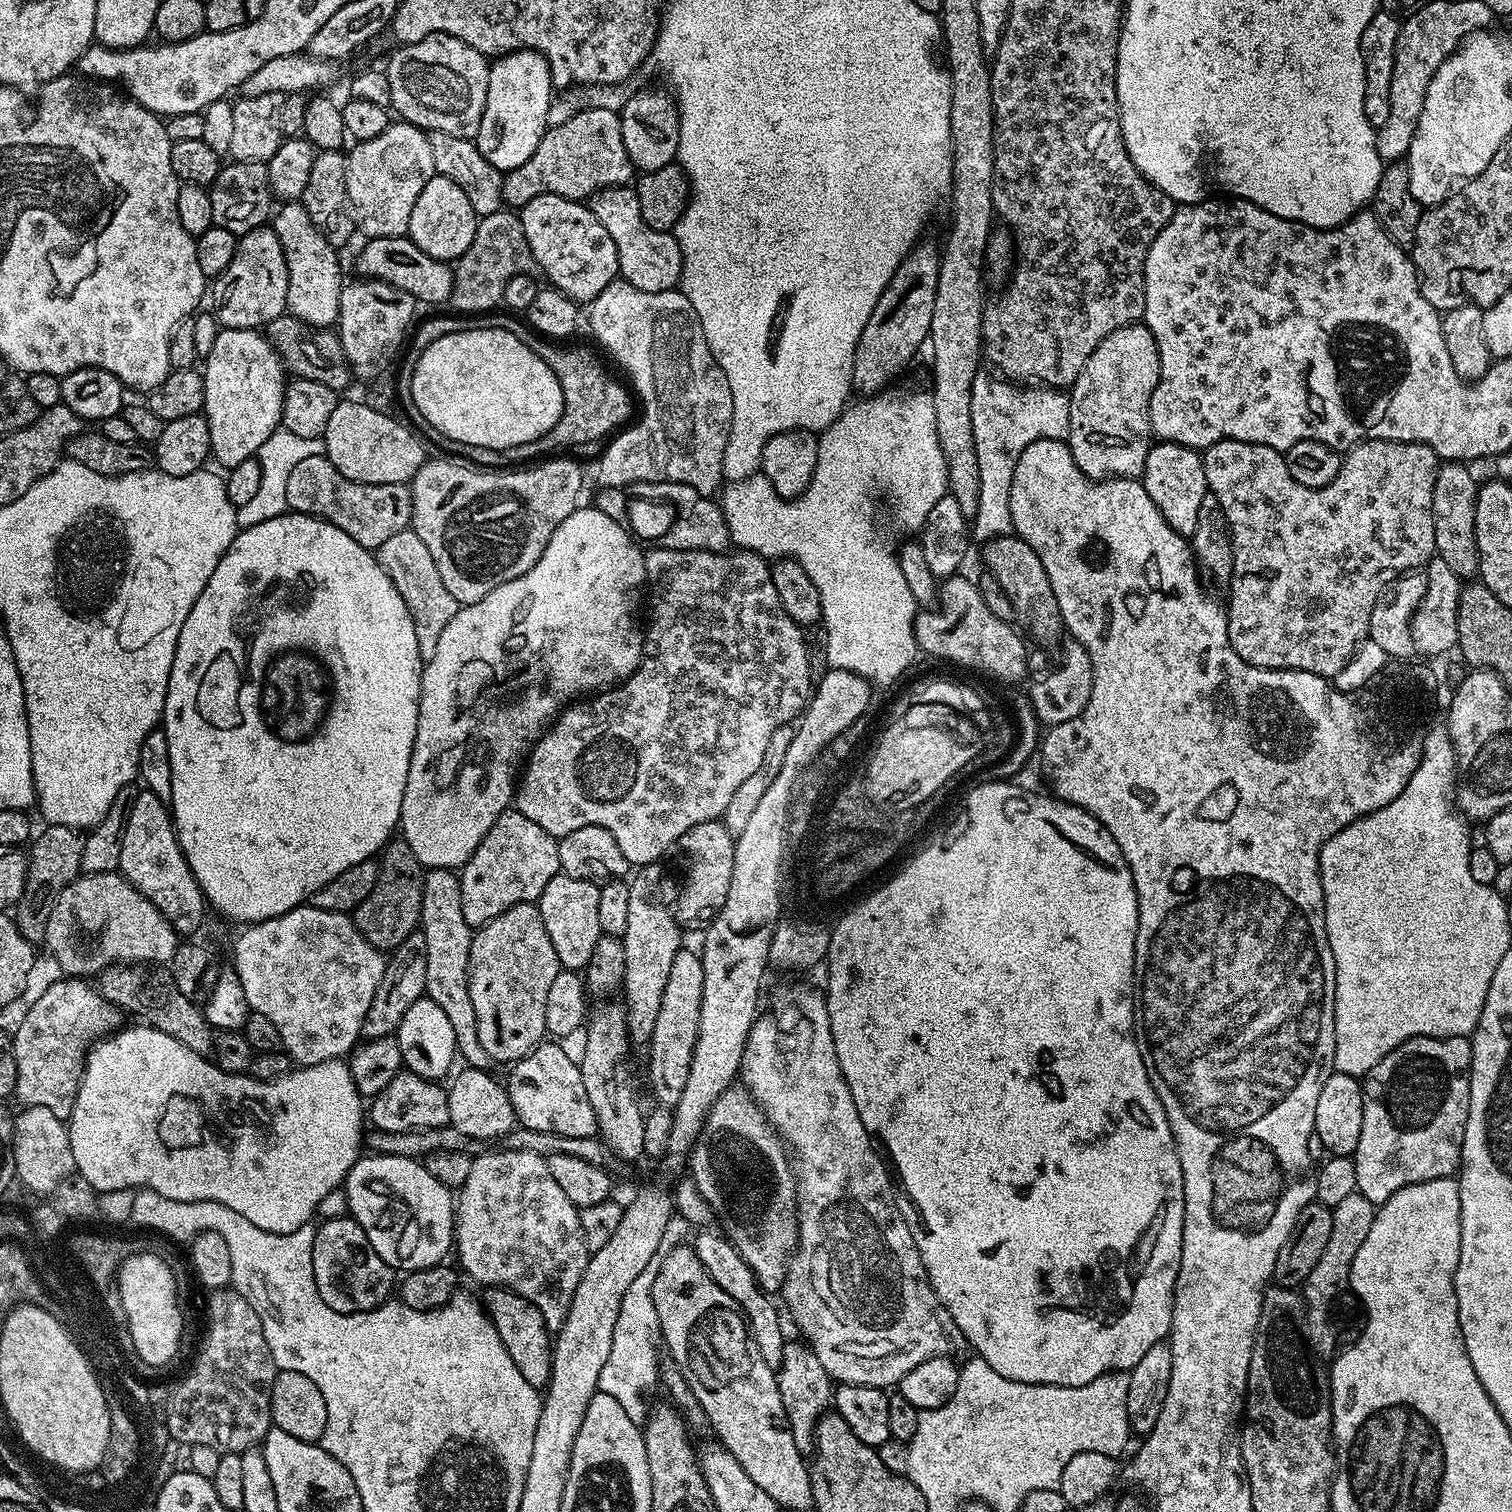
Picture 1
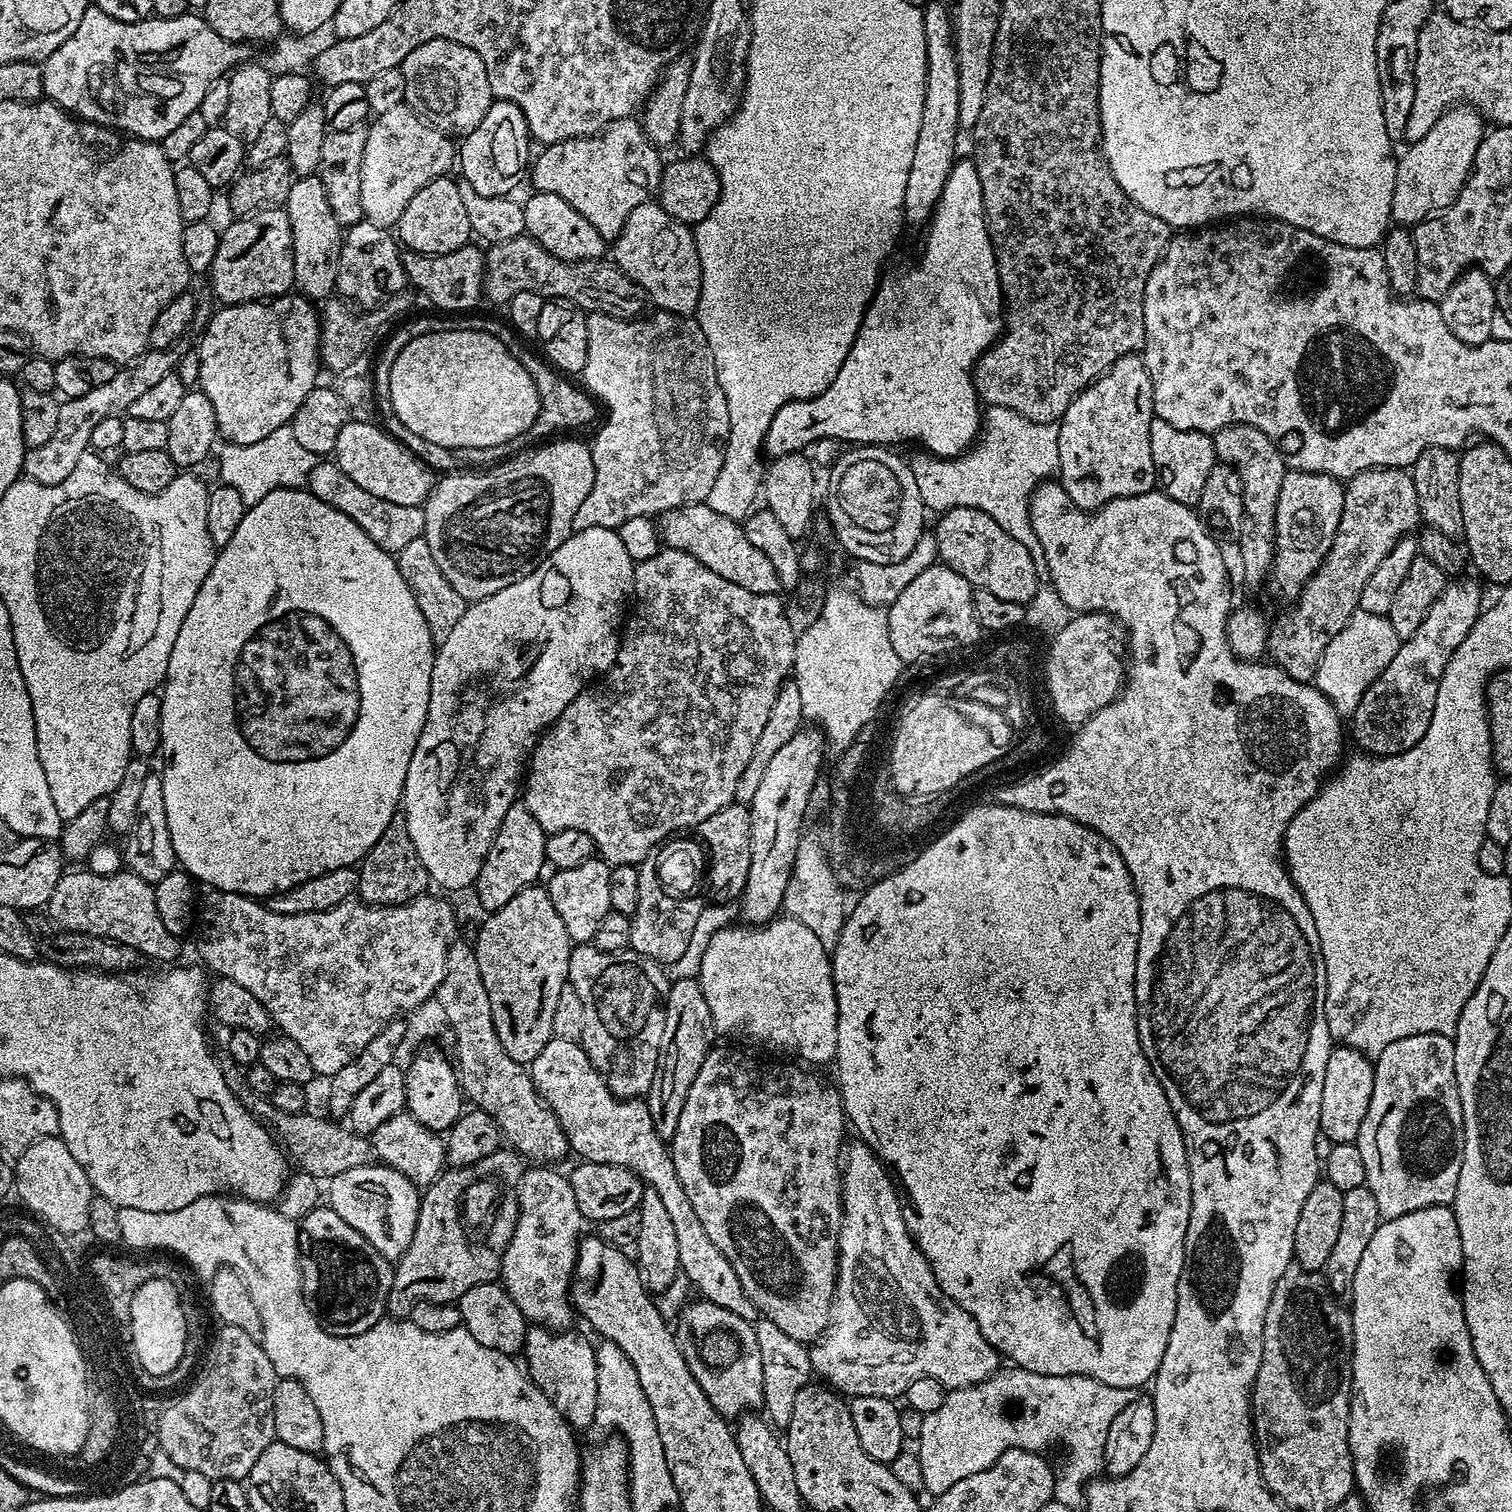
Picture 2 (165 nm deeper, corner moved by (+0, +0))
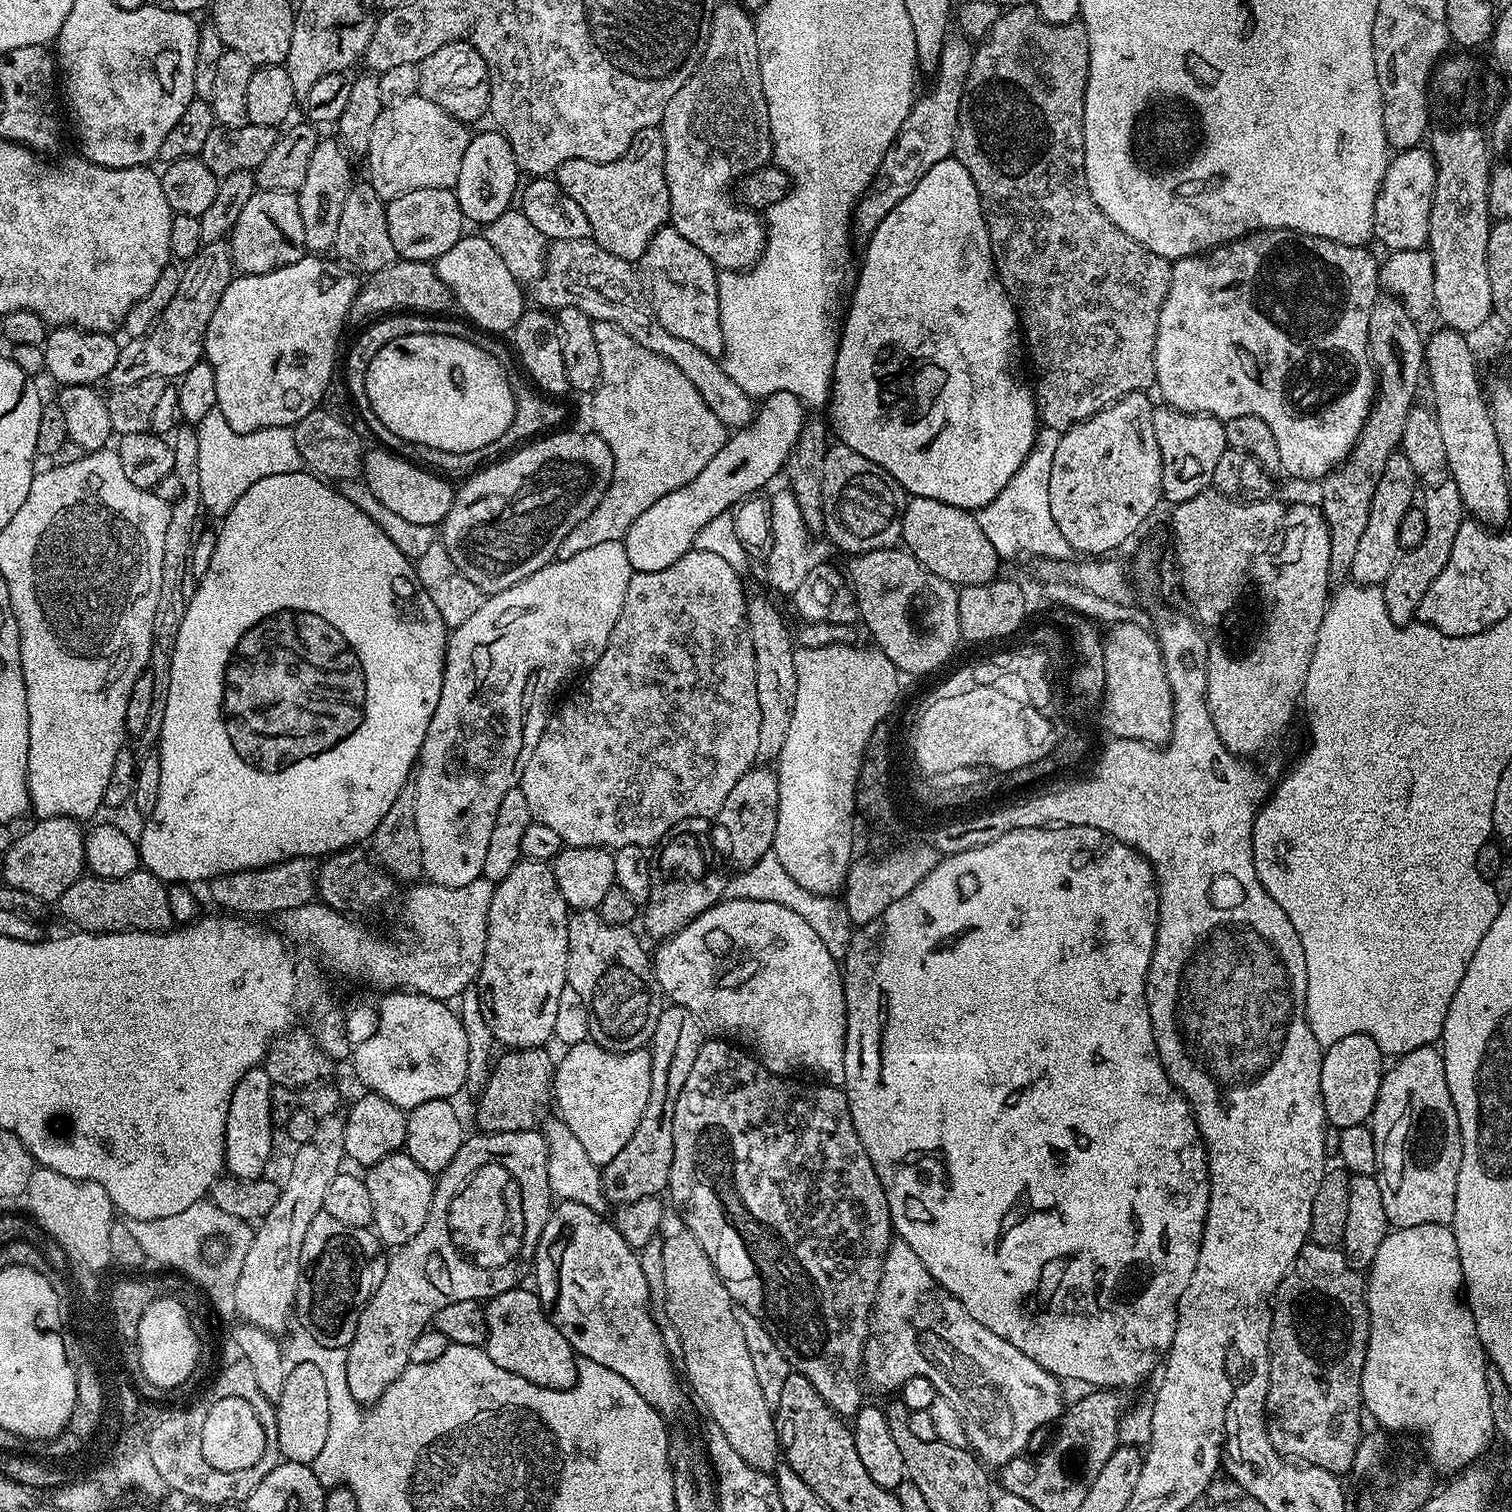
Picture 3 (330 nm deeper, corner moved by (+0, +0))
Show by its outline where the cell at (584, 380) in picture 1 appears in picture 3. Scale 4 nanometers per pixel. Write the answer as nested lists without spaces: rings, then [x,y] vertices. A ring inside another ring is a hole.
[[[393,312],[381,316],[378,320],[373,320],[363,330],[357,331],[360,333],[357,334],[356,341],[348,348],[348,376],[346,375],[346,383],[355,411],[357,413],[364,412],[365,422],[372,427],[373,434],[380,439],[377,441],[383,447],[395,452],[397,456],[404,457],[405,460],[419,462],[421,465],[427,466],[445,477],[460,476],[459,478],[467,478],[472,473],[479,472],[482,468],[487,468],[489,464],[496,463],[497,460],[513,451],[517,446],[523,445],[541,434],[559,429],[563,425],[560,423],[564,420],[564,408],[560,405],[561,401],[559,399],[549,398],[545,393],[533,387],[527,375],[518,367],[509,345],[505,341],[505,345],[500,341],[503,339],[497,338],[492,334],[486,335],[483,328],[476,327],[475,324],[467,319],[451,320],[450,317],[451,315],[448,314]],[[406,334],[446,334],[447,336],[457,336],[475,344],[483,344],[487,352],[494,354],[494,358],[498,358],[498,362],[504,365],[504,369],[508,371],[508,381],[512,387],[514,402],[516,403],[514,422],[510,422],[510,426],[506,430],[506,434],[502,434],[502,438],[490,442],[490,446],[486,446],[482,450],[447,452],[446,450],[434,450],[430,446],[411,444],[408,440],[398,438],[398,434],[390,434],[390,430],[386,430],[384,423],[378,419],[378,414],[374,414],[374,410],[370,406],[370,398],[366,398],[366,370],[370,366],[370,361],[374,358],[374,354],[378,354],[378,350],[382,350],[382,346],[386,346],[386,342],[394,342],[394,338],[402,338]]]

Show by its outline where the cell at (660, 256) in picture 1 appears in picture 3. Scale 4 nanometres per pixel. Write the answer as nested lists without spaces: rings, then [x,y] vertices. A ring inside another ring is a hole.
[[[671,226],[659,228],[650,238],[642,258],[638,261],[638,271],[644,287],[652,301],[654,318],[674,334],[698,346],[706,354],[720,358],[724,355],[724,339],[718,314],[718,269],[694,246],[686,242],[682,234]]]

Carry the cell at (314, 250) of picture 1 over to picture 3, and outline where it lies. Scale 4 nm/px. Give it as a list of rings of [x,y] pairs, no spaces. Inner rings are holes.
[[[317,139],[314,154],[306,169],[306,179],[300,191],[295,193],[298,210],[302,214],[302,234],[304,246],[312,254],[328,254],[334,249],[334,238],[338,238],[338,221],[342,215],[342,205],[346,194],[354,183],[349,153],[342,147],[339,139]]]

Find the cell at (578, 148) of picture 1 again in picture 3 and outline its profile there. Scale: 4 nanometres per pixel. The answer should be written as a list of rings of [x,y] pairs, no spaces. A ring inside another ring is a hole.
[[[659,127],[638,130],[626,150],[614,162],[590,162],[570,158],[554,173],[556,183],[582,206],[592,227],[591,239],[602,250],[629,262],[638,262],[654,234],[670,220],[670,190],[666,186],[666,146]]]

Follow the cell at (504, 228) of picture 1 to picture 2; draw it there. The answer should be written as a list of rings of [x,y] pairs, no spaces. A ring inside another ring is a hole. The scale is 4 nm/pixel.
[[[525,234],[510,238],[510,242],[491,245],[484,258],[484,296],[500,306],[507,305],[514,294],[530,290],[545,298],[569,300],[589,313],[605,312],[611,316],[636,318],[645,311],[644,291],[617,268],[611,259],[573,260],[554,258],[539,242]]]

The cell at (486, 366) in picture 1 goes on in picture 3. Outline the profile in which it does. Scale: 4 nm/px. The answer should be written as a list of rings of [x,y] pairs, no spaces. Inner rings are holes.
[[[406,334],[386,342],[366,370],[366,398],[390,434],[447,452],[490,446],[514,422],[514,394],[504,365],[484,348],[446,334]]]

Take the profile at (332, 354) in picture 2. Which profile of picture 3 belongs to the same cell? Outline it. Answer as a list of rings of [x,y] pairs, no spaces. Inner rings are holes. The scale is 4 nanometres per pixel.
[[[396,259],[390,266],[371,273],[368,280],[359,285],[356,297],[348,311],[348,324],[367,326],[373,320],[393,312],[423,312],[425,314],[444,314],[454,304],[452,291],[438,278],[435,267],[426,260]]]

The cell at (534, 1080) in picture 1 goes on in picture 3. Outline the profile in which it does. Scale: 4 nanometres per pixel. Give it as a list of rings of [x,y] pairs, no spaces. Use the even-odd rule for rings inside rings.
[[[591,1039],[583,1040],[580,1044],[567,1045],[564,1057],[559,1057],[558,1063],[555,1065],[552,1074],[552,1100],[554,1108],[558,1111],[559,1119],[564,1121],[564,1124],[573,1134],[578,1137],[578,1143],[585,1148],[587,1156],[590,1157],[590,1162],[598,1165],[606,1165],[610,1162],[610,1158],[614,1158],[614,1154],[618,1154],[618,1150],[622,1150],[622,1146],[626,1146],[626,1142],[630,1142],[630,1138],[634,1134],[634,1130],[638,1130],[638,1122],[642,1122],[642,1110],[646,1110],[646,1098],[650,1098],[650,1078],[652,1077],[652,1054],[647,1047],[639,1048],[638,1050],[630,1050],[629,1052],[611,1052],[602,1046],[598,1046]]]

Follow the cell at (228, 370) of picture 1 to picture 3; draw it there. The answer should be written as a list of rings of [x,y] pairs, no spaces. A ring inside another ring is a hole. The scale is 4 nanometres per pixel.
[[[305,254],[301,260],[285,268],[279,268],[257,276],[237,275],[226,286],[226,294],[222,294],[222,302],[218,302],[218,310],[214,310],[214,318],[210,318],[210,326],[206,326],[204,335],[203,359],[214,370],[214,386],[218,386],[217,409],[226,418],[230,430],[235,432],[257,432],[263,428],[292,428],[306,414],[321,407],[323,391],[334,377],[336,368],[336,339],[343,334],[348,324],[348,311],[356,297],[358,276],[353,269],[345,266],[335,258],[325,258],[320,254]]]

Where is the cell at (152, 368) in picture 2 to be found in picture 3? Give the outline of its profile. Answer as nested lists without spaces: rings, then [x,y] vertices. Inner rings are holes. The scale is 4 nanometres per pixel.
[[[215,240],[201,244],[195,258],[183,265],[178,290],[174,298],[170,298],[170,306],[162,310],[148,333],[137,340],[128,340],[121,347],[107,383],[118,389],[134,386],[134,382],[147,376],[179,378],[190,370],[190,366],[201,363],[206,326],[210,326],[210,318],[214,318],[214,310],[218,310],[218,302],[222,302],[222,294],[226,294],[226,286],[230,286],[233,279],[232,255],[227,243]]]

